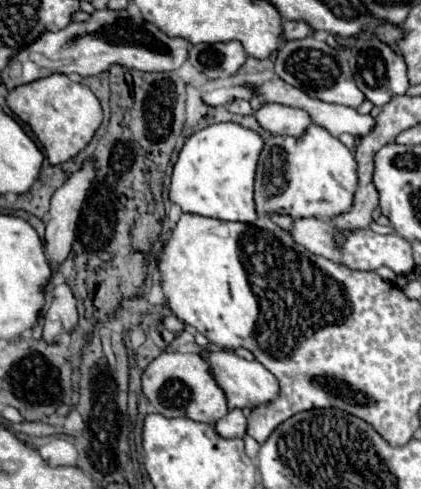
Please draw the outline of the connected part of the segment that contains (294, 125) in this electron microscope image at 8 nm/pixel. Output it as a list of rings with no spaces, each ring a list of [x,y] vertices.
[[[263,104],[259,112],[255,112],[259,124],[271,134],[287,134],[287,136],[303,136],[305,130],[313,124],[311,116],[305,110],[289,108],[281,104]]]

